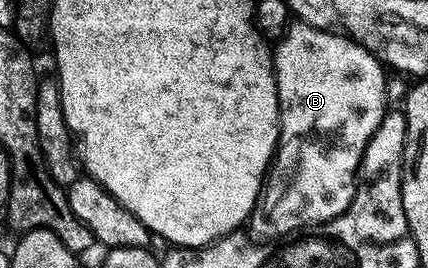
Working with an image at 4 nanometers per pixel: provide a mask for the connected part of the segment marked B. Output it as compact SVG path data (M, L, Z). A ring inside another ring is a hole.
M295 21L288 26L283 38L278 40L273 47L273 58L275 61L275 84L277 85L277 97L279 98L279 146L275 152L274 162L279 163L279 171L283 176L272 174L269 179L270 185L264 186L261 192L261 211L263 207L263 219L256 218L254 234L259 237L287 237L292 233L302 232L324 223L330 219L336 219L345 213L347 206L353 201L357 186L357 176L363 166L363 154L377 129L381 125L383 116L389 110L387 104L387 79L383 76L384 64L380 63L375 56L370 55L361 44L355 42L350 35L344 35L334 29L322 27L311 27L305 22Z

